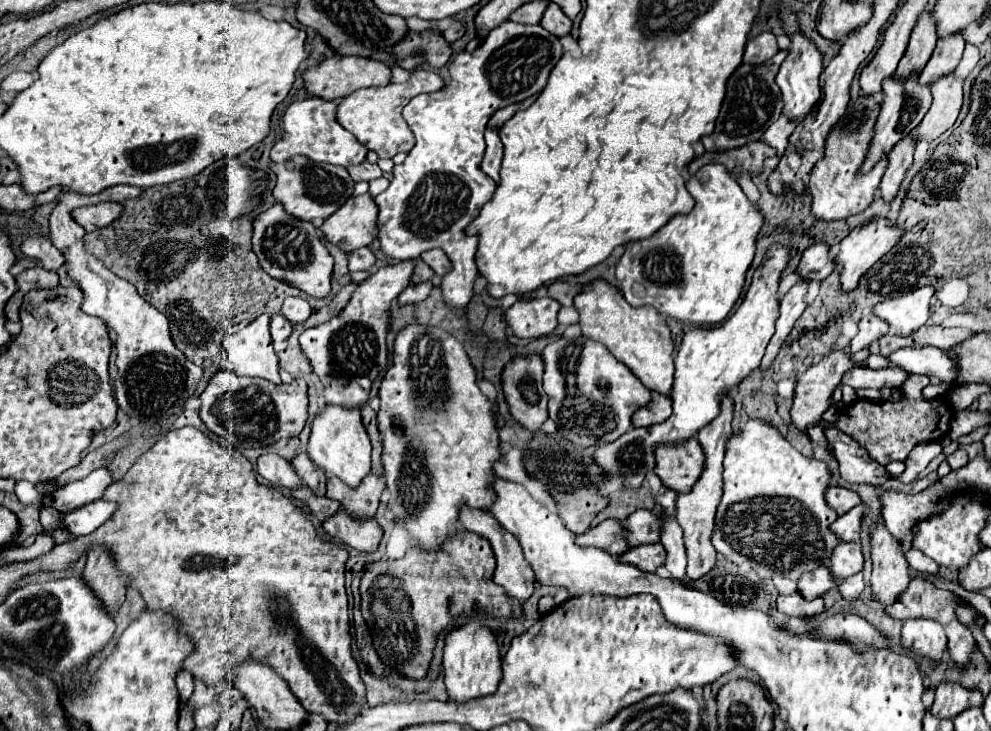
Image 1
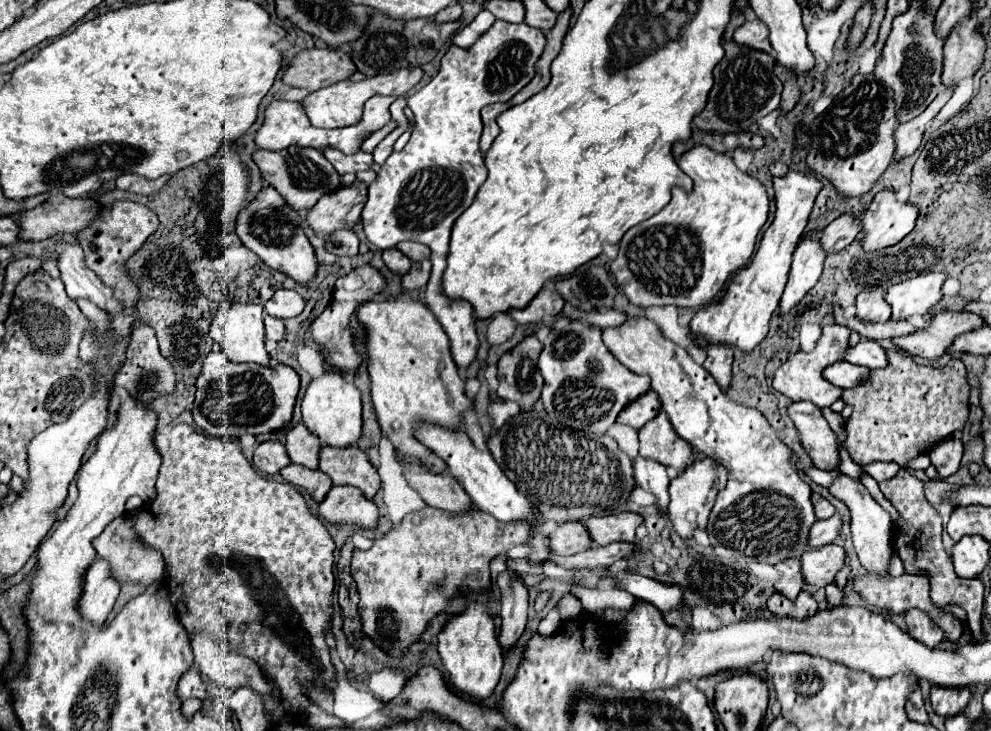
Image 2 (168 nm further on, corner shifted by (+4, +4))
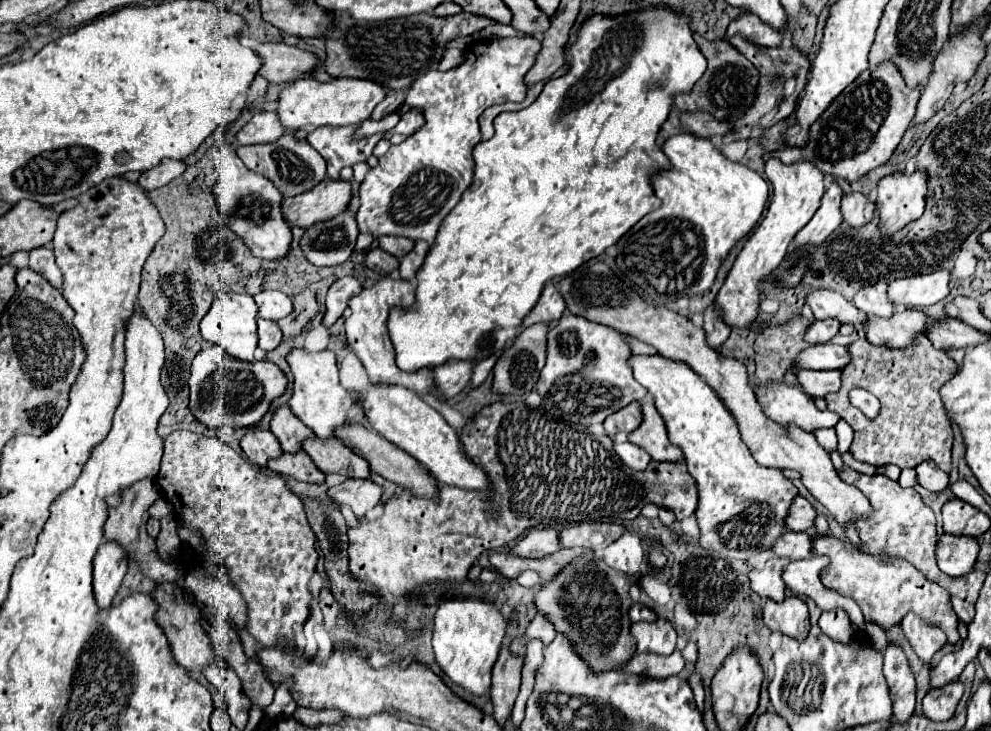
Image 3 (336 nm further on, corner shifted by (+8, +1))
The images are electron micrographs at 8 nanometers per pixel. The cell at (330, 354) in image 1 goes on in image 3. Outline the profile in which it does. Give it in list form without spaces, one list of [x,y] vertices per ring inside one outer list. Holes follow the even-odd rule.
[[[341,277],[337,279],[329,291],[327,291],[327,311],[323,317],[323,325],[331,327],[347,309],[347,299],[351,299],[355,293],[359,293],[363,287],[355,277]]]

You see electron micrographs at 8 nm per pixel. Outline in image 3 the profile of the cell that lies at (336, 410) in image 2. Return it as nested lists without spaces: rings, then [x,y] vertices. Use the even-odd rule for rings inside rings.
[[[293,349],[287,353],[287,363],[293,373],[293,395],[289,399],[291,411],[313,429],[319,439],[329,439],[335,435],[335,427],[347,421],[347,411],[353,399],[339,383],[339,369],[335,363],[335,353],[325,349],[319,353],[305,353],[303,349]]]

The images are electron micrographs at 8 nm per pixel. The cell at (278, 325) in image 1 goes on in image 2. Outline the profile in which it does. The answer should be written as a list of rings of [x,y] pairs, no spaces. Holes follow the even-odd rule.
[[[265,316],[265,332],[267,332],[267,338],[269,340],[275,340],[279,342],[285,334],[285,324],[281,318],[271,318],[271,316]]]

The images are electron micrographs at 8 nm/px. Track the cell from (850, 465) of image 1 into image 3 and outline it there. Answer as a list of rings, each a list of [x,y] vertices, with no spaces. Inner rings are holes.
[[[773,381],[767,385],[755,385],[753,391],[765,415],[777,423],[795,423],[803,431],[813,431],[819,427],[835,427],[835,423],[839,421],[835,413],[819,411],[797,385]]]

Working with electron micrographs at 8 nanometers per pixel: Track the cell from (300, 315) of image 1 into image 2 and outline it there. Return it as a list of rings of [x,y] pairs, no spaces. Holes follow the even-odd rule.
[[[277,290],[273,294],[271,300],[267,300],[265,304],[265,312],[269,316],[287,320],[287,318],[295,318],[303,312],[305,308],[305,300],[295,292],[295,290]]]

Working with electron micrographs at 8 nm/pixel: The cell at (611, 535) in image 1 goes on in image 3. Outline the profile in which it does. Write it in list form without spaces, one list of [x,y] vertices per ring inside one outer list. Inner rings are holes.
[[[539,529],[529,531],[523,539],[519,539],[511,551],[519,557],[547,557],[559,549],[559,535],[555,529]]]

